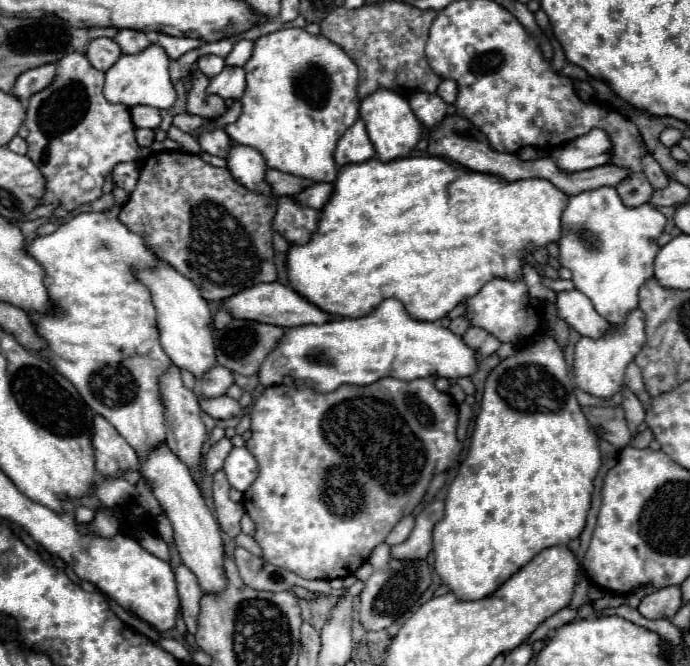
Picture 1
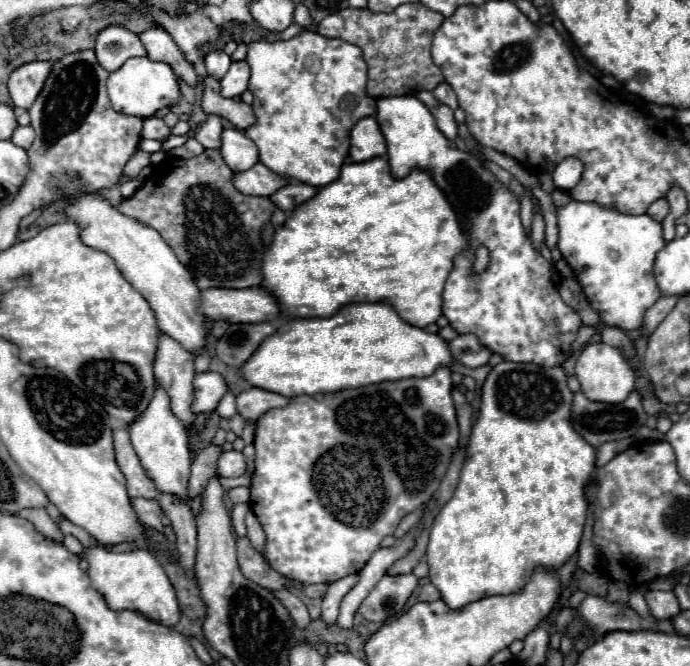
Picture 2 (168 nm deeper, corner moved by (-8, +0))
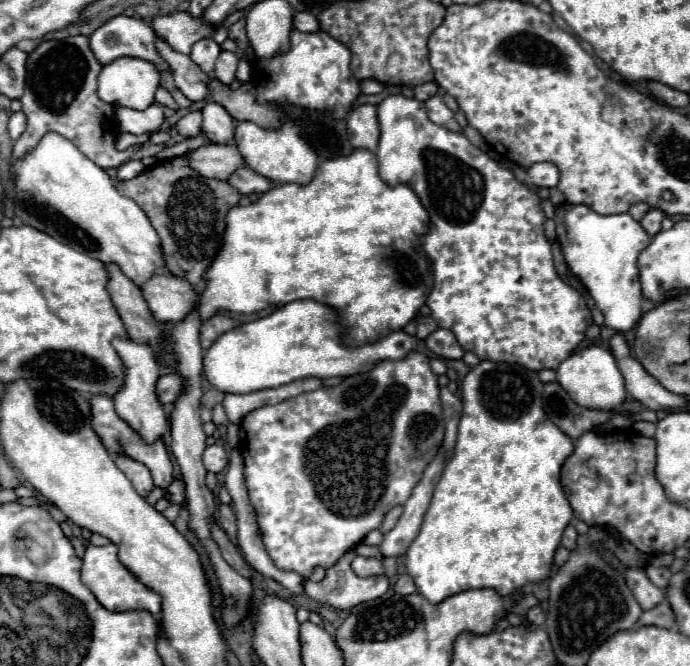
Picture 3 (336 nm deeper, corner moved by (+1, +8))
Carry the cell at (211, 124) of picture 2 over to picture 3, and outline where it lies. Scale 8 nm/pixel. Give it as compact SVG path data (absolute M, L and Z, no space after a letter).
M198 110L186 112L186 114L180 116L178 122L176 122L176 132L178 132L182 138L198 136L200 130L202 130L202 124L200 124L200 112L198 112Z

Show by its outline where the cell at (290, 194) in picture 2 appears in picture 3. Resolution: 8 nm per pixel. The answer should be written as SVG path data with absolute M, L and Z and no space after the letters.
M240 166L236 172L230 174L230 178L226 180L232 188L236 188L240 194L262 194L266 190L272 188L270 180L258 176L256 172L252 172L248 166Z

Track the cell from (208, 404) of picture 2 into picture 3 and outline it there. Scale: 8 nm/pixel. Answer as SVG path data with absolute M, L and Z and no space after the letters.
M176 374L160 376L158 382L156 382L156 394L158 394L158 400L160 400L162 404L174 402L176 396L180 394L180 388L182 388L180 376L176 376Z

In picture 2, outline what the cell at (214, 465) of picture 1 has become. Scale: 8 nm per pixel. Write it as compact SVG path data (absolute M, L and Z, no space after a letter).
M209 444L205 446L197 458L193 460L193 466L191 466L191 478L189 478L189 496L195 498L199 496L205 486L209 484L209 480L213 476L219 476L217 472L217 462L219 462L219 456L223 454L221 446L217 444Z

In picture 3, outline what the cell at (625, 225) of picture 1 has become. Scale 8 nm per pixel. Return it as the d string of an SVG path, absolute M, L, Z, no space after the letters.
M560 204L556 208L556 230L570 270L588 288L596 308L604 314L604 324L616 332L628 332L642 314L642 290L636 260L650 244L650 236L630 214L602 216L584 204Z

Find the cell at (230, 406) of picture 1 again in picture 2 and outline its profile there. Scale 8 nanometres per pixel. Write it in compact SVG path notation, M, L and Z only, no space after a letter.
M249 388L237 396L237 412L245 420L257 420L261 416L261 412L267 412L269 408L285 406L287 402L289 402L289 398L285 398L281 394L267 392L263 388Z

